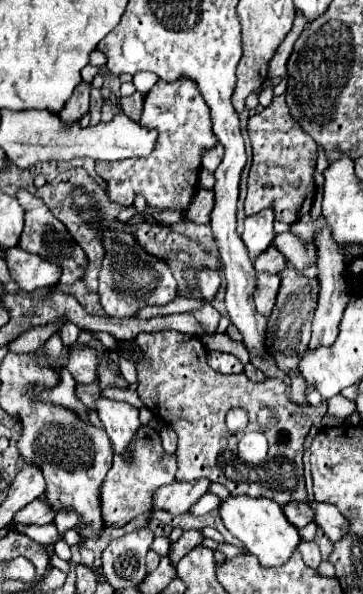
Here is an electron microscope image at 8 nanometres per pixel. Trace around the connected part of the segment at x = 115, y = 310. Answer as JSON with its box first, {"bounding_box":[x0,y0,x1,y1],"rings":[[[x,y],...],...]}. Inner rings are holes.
{"bounding_box":[93,221,175,319],"rings":[[[95,221],[93,229],[99,235],[101,245],[105,249],[105,259],[99,271],[99,299],[101,299],[101,305],[107,317],[133,319],[143,307],[167,305],[169,301],[173,301],[175,297],[173,273],[167,261],[147,253],[139,245],[139,241],[135,239],[129,227],[113,229],[113,227],[105,227],[99,221]]]}

